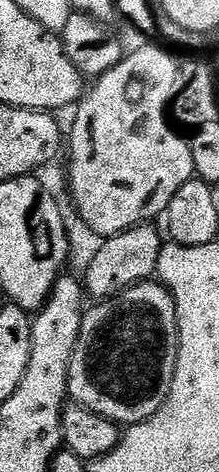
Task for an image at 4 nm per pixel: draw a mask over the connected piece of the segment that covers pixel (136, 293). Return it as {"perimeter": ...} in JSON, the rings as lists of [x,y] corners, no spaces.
{"perimeter":[[[143,282],[141,284],[134,284],[118,296],[111,296],[109,300],[97,301],[93,306],[95,308],[87,307],[85,309],[78,341],[72,354],[70,373],[68,374],[69,399],[82,408],[87,408],[96,414],[100,414],[104,418],[113,420],[114,423],[119,426],[129,426],[131,424],[144,422],[149,416],[156,414],[156,410],[160,410],[160,406],[172,386],[172,378],[176,370],[176,358],[178,357],[178,319],[176,318],[176,304],[170,296],[170,290],[160,282]]]}

